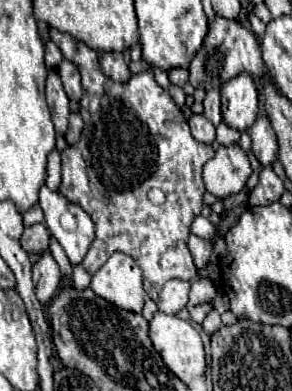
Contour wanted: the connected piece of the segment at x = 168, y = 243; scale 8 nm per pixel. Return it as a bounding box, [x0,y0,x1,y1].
[49,27,215,299]

